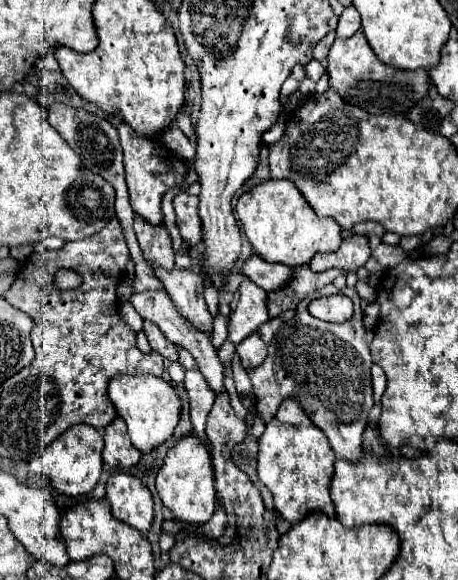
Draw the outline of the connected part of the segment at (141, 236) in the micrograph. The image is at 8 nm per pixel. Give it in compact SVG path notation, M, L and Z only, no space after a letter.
M136 216L134 232L142 248L144 260L148 262L152 270L158 270L158 268L172 270L174 268L174 252L172 252L172 242L170 242L166 226L148 226L148 222Z

